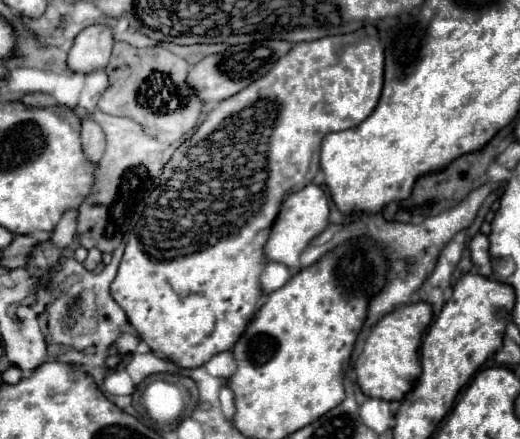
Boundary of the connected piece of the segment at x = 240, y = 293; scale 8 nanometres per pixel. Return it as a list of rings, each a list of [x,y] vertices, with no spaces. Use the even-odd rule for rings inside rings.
[[[365,24],[363,28],[359,28],[351,34],[325,36],[325,38],[319,38],[313,42],[299,42],[285,56],[281,56],[267,74],[263,74],[261,78],[251,82],[239,94],[219,102],[207,114],[207,118],[195,130],[195,134],[191,138],[187,138],[175,150],[171,160],[165,164],[163,174],[159,176],[159,184],[153,188],[153,192],[147,198],[143,216],[139,218],[139,222],[135,224],[135,228],[127,240],[119,272],[111,284],[113,300],[125,310],[129,324],[139,332],[141,340],[147,342],[153,352],[163,354],[167,360],[171,360],[183,368],[197,368],[197,366],[203,366],[211,356],[233,348],[233,344],[243,334],[249,320],[253,318],[257,302],[263,294],[259,278],[267,266],[267,260],[263,256],[263,248],[265,248],[265,242],[269,240],[269,234],[263,234],[263,232],[271,230],[273,220],[279,214],[281,202],[289,194],[305,188],[319,172],[319,146],[321,146],[323,136],[329,132],[341,132],[341,130],[347,130],[347,128],[361,124],[375,110],[379,96],[381,96],[381,86],[383,86],[383,44],[381,44],[377,28],[373,24]]]

